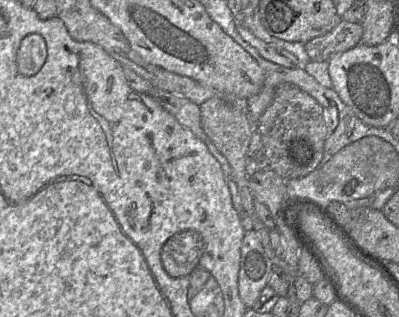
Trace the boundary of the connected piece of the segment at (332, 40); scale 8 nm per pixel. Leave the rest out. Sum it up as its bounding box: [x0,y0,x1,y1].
[305,19,362,61]

